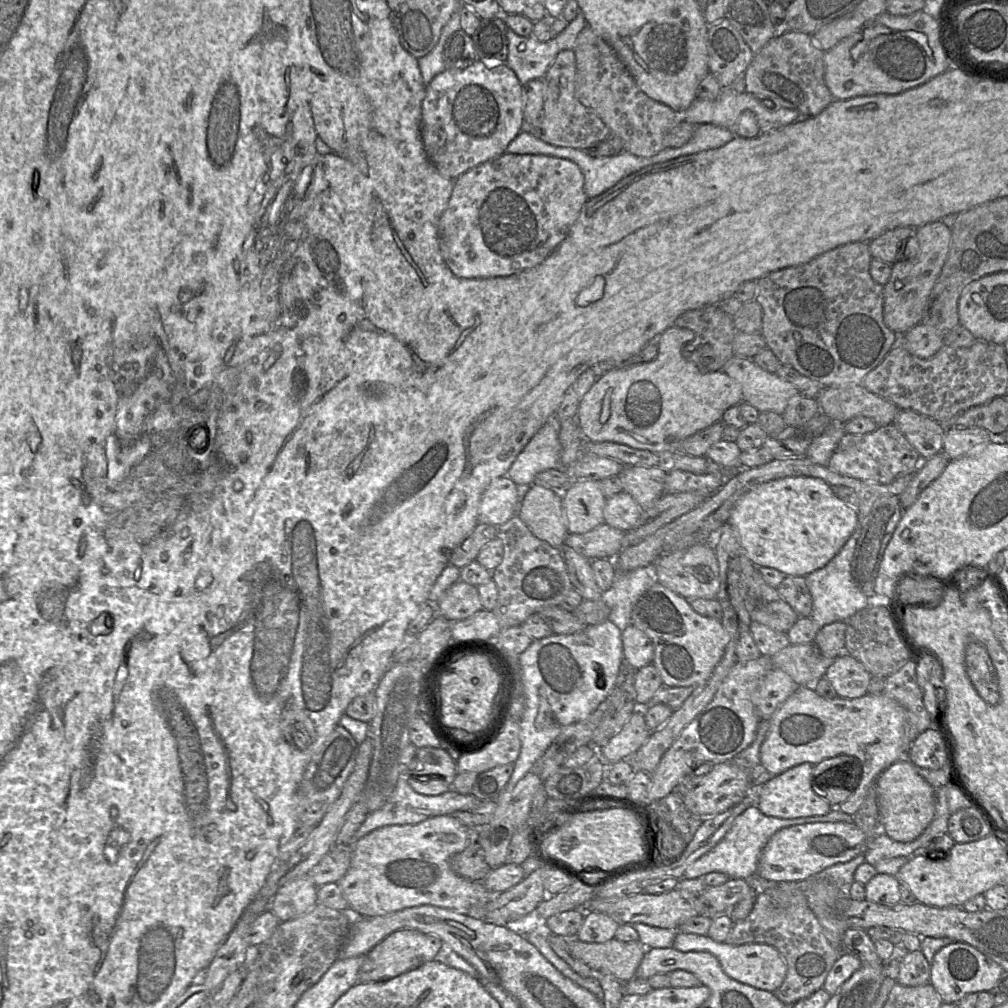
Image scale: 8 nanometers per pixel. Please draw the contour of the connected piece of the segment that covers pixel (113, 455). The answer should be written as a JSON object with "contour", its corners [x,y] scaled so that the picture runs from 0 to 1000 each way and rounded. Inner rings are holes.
{"contour":[[[108,433],[105,438],[106,471],[110,476],[113,476],[112,478],[118,478],[115,476],[125,474],[130,463],[143,455],[143,452],[152,445],[151,438],[138,435],[119,447],[115,433]]]}

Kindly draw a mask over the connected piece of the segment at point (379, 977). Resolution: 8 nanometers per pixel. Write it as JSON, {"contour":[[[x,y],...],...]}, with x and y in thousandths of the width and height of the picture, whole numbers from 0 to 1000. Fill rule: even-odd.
{"contour":[[[399,922],[392,924],[382,930],[361,948],[361,953],[355,964],[355,973],[384,973],[413,961],[424,954],[433,952],[439,939],[438,936],[435,929],[421,927],[414,923]]]}

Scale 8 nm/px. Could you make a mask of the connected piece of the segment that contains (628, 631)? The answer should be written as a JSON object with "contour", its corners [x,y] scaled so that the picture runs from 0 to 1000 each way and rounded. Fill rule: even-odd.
{"contour":[[[625,619],[617,626],[616,634],[623,663],[633,665],[648,657],[648,637],[640,627]]]}

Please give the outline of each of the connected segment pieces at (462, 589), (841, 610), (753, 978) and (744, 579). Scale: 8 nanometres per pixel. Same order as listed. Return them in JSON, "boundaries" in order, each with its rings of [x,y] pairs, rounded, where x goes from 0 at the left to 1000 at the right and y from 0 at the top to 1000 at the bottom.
{"boundaries":[[[[454,575],[436,593],[434,610],[445,617],[463,614],[479,604],[473,582]]],[[[852,522],[820,561],[799,571],[807,597],[804,612],[813,623],[825,617],[839,616],[845,610],[860,602],[860,592],[848,579],[844,570],[844,556],[853,529],[854,523]]],[[[672,925],[667,939],[677,944],[703,944],[712,951],[717,963],[724,970],[763,984],[771,982],[779,972],[781,966],[781,956],[778,949],[771,941],[761,937],[724,938],[719,935],[710,935],[702,929]]],[[[738,550],[728,553],[722,564],[735,567],[733,585],[745,616],[781,628],[793,610],[769,583],[758,576],[752,563]]]]}

